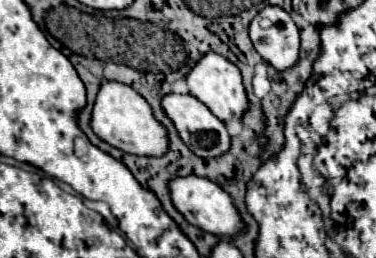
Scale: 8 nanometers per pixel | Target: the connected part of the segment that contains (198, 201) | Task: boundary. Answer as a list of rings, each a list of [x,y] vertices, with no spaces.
[[[189,175],[189,177],[173,179],[169,183],[169,191],[171,191],[173,205],[191,225],[195,225],[195,227],[199,227],[207,233],[213,233],[217,237],[225,237],[225,239],[233,239],[233,237],[237,237],[239,233],[245,231],[245,225],[241,221],[237,207],[233,205],[233,199],[217,183],[203,179],[203,177]]]

